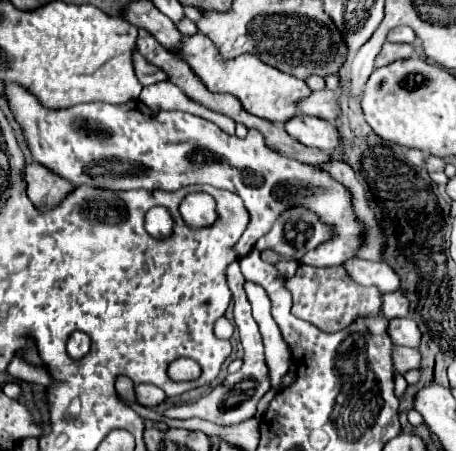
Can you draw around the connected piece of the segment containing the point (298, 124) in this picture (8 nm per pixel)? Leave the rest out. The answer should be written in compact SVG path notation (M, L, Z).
M296 115L296 117L292 117L292 121L284 123L284 129L296 141L300 141L308 147L328 151L328 153L332 153L340 143L336 129L318 117Z

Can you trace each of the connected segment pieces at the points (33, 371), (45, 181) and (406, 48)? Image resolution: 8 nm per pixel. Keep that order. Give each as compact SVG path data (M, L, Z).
M14 355L12 361L6 367L6 373L12 375L16 381L26 381L26 383L36 383L36 385L50 385L50 375L42 369L36 367L28 361L22 359L22 355Z
M26 163L24 179L28 183L28 197L42 211L56 207L72 189L70 181L58 177L48 167L38 163Z
M386 41L386 43L382 45L382 49L380 49L374 65L376 65L376 67L384 67L384 65L388 65L388 63L392 63L392 61L406 59L406 57L410 57L412 53L414 53L414 47L412 47L412 45L388 43L388 41Z

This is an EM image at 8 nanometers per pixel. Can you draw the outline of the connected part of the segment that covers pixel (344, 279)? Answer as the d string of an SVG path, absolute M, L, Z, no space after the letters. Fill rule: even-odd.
M300 265L294 277L288 277L284 281L284 287L292 293L292 307L294 317L304 319L308 323L316 323L318 329L326 333L336 333L340 329L346 329L356 321L356 317L376 317L376 311L380 311L382 295L376 287L362 287L354 283L342 267L310 267Z

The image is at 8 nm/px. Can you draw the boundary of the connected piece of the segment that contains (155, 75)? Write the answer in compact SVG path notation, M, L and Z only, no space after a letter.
M138 51L134 53L134 69L136 69L136 77L142 85L154 85L154 83L166 81L166 73L160 71L158 67L154 67L152 63L148 63Z

